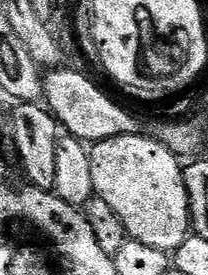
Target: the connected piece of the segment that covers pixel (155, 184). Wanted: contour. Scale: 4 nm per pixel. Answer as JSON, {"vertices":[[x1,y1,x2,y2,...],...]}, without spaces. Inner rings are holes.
{"vertices":[[150,134,142,135,113,136,107,140,97,141,90,148,94,195,97,199,108,202,108,206,112,206,112,210,124,222,124,230,129,239,144,242,144,246,156,246,156,250,173,254,192,232,184,164,162,141,154,139]]}

